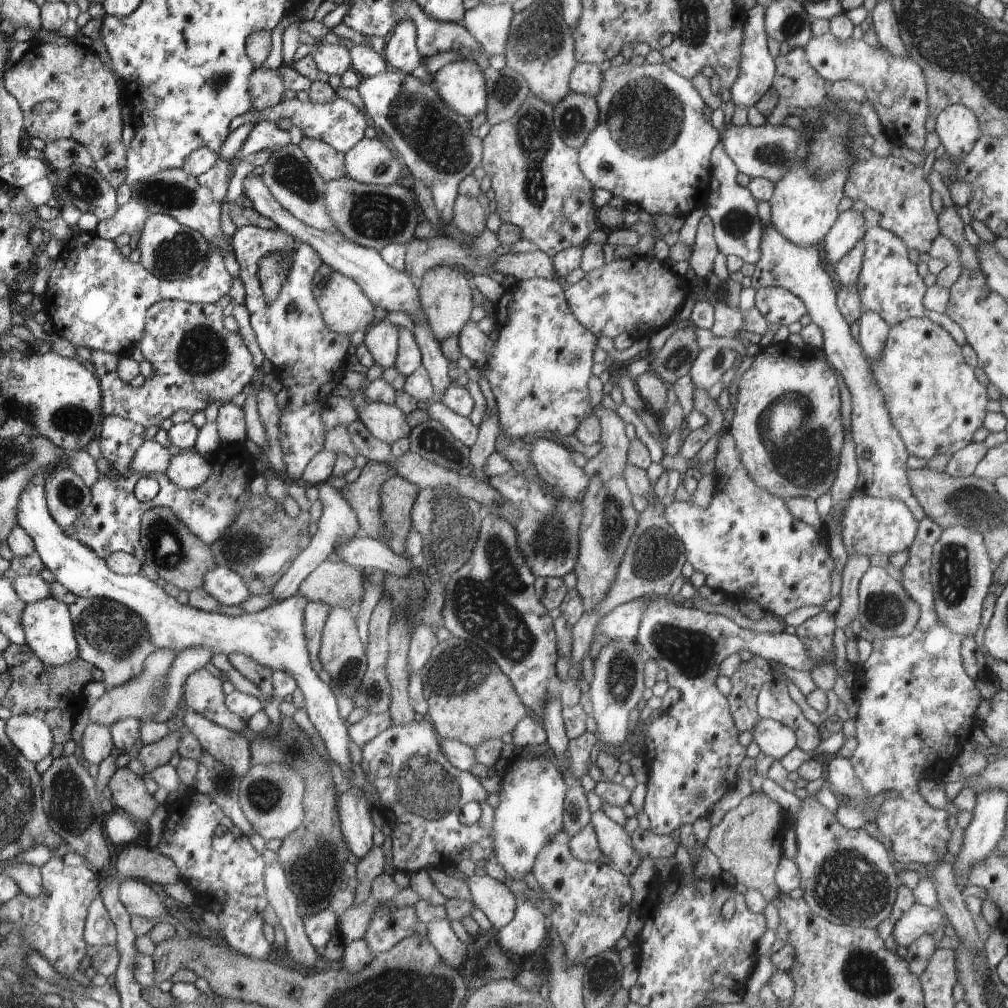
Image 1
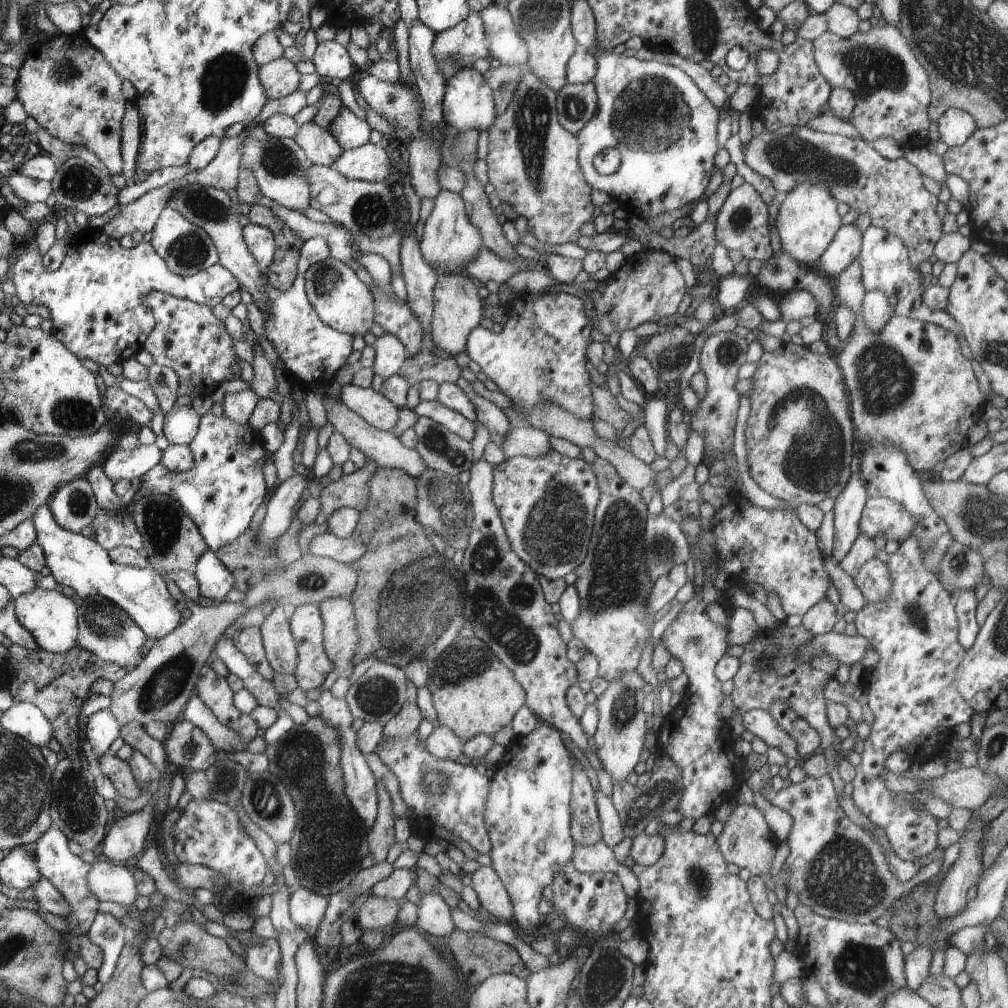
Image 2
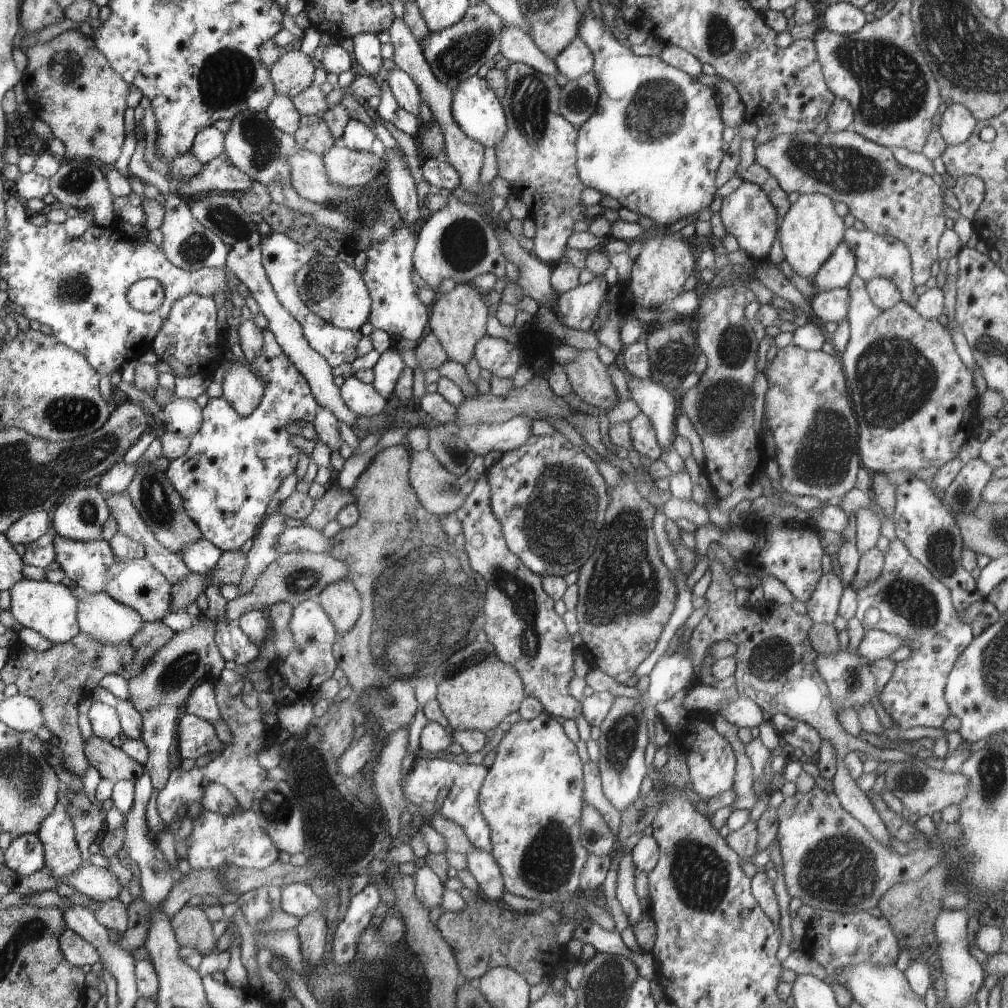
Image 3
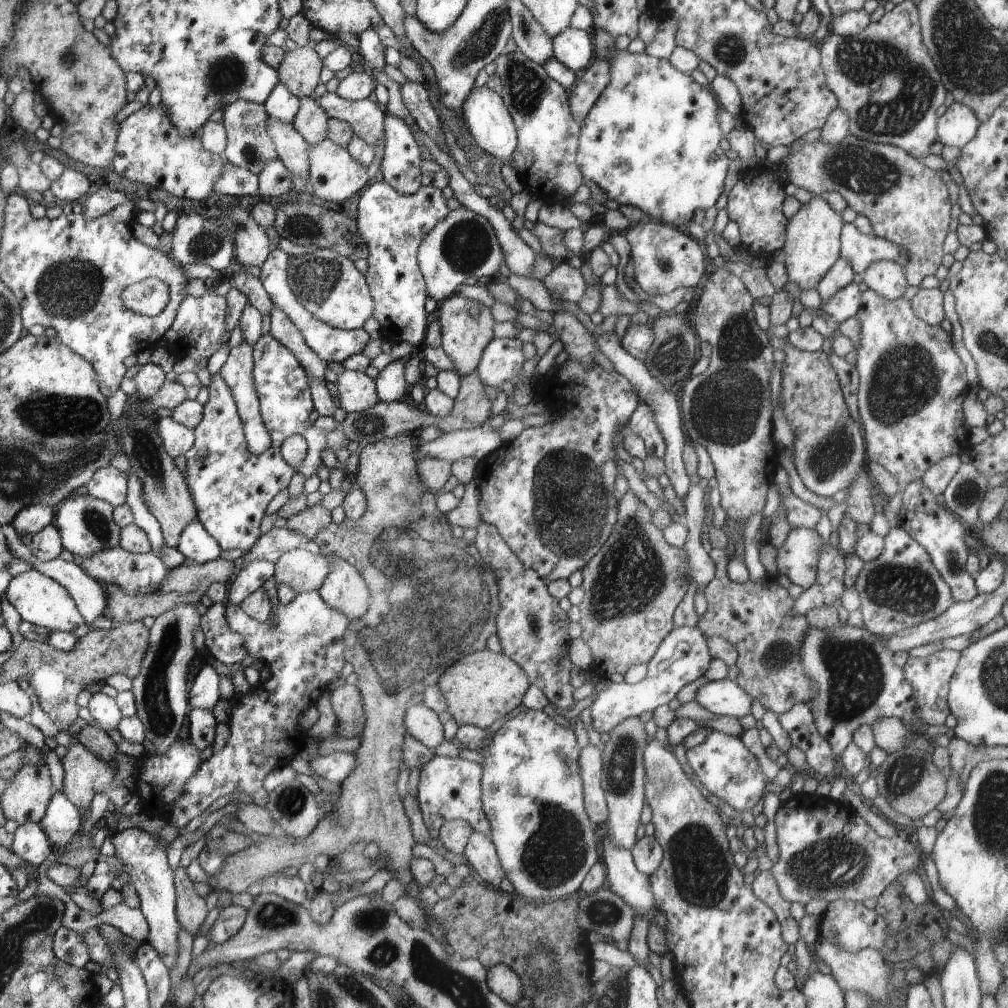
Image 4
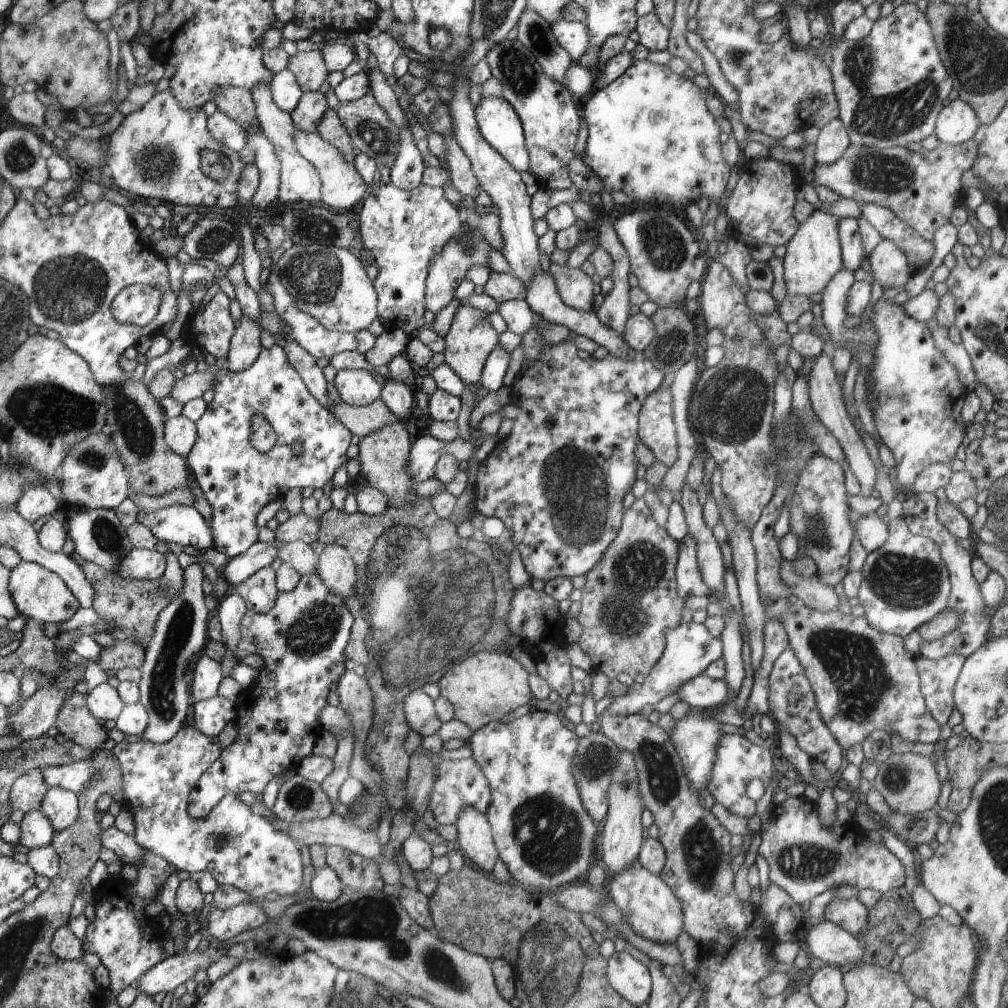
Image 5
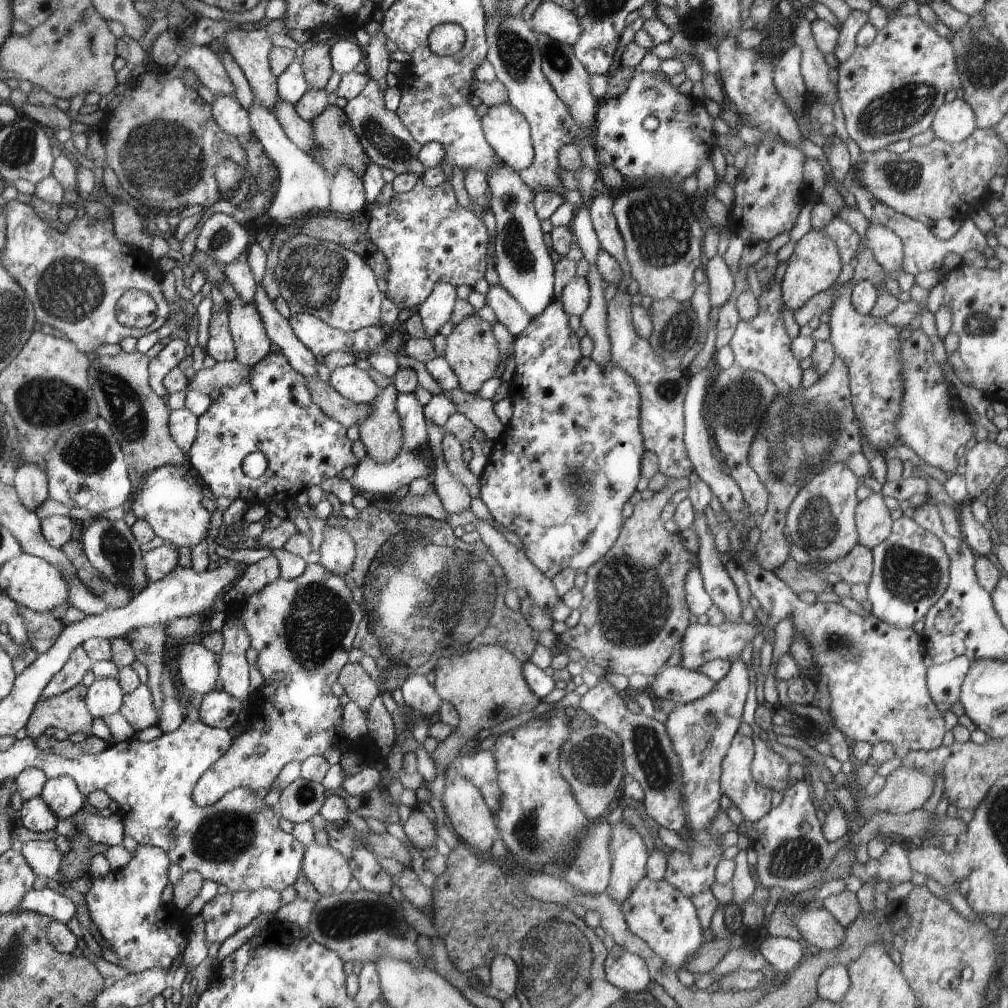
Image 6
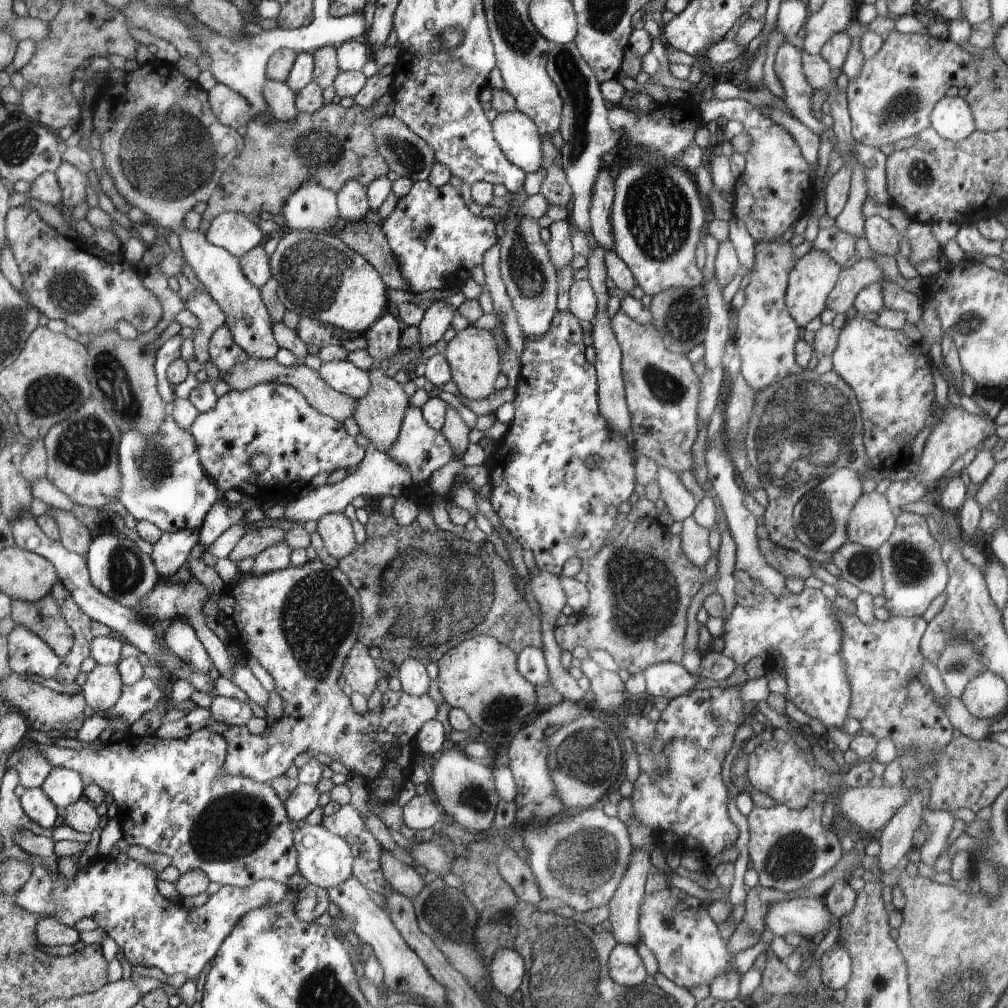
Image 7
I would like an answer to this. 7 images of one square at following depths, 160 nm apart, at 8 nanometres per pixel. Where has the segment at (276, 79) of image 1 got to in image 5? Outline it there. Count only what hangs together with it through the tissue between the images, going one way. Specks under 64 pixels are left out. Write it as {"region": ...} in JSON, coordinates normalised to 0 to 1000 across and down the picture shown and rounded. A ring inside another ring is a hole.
{"region":[[[297,51],[287,58],[285,68],[292,73],[301,91],[315,90],[326,71],[318,51]]]}

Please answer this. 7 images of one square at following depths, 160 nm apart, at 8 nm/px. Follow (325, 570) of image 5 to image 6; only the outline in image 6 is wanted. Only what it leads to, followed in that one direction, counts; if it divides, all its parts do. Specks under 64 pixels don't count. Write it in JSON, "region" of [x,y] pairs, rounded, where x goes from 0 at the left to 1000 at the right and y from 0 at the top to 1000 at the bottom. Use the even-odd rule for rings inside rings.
{"region":[[[322,522],[316,545],[316,559],[329,569],[341,573],[351,561],[351,535],[342,526]]]}

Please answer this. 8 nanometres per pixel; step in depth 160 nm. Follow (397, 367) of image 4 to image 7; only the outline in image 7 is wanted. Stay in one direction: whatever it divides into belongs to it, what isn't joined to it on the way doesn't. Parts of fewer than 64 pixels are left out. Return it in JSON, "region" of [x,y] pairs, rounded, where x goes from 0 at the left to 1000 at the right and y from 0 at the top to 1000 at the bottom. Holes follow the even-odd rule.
{"region":[[[407,402],[400,415],[400,423],[396,427],[396,435],[384,448],[387,454],[402,462],[409,471],[409,476],[413,482],[425,482],[424,476],[433,466],[438,465],[450,455],[454,456],[451,447],[448,446],[447,439],[444,438],[438,428],[434,428],[421,415],[420,408]]]}

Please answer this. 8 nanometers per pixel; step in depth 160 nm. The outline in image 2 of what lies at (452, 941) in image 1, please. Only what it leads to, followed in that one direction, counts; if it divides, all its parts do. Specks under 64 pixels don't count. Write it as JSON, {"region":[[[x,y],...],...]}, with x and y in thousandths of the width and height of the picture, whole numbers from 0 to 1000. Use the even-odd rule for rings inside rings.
{"region":[[[432,885],[419,886],[414,899],[414,918],[423,927],[433,931],[443,931],[453,922],[443,895]]]}

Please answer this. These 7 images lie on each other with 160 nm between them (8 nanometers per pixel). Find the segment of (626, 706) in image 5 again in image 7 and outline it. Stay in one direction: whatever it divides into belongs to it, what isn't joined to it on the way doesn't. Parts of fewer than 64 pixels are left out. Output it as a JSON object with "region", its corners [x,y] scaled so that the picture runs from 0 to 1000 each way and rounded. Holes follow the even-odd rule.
{"region":[[[747,577],[747,587],[756,590],[756,597],[748,602],[728,602],[712,631],[718,635],[715,648],[736,661],[748,651],[758,648],[762,651],[770,645],[778,654],[780,664],[779,691],[805,712],[813,714],[820,726],[821,723],[835,723],[837,714],[842,711],[844,683],[834,652],[836,626],[825,597],[814,586],[802,582],[794,589],[784,588],[773,594],[757,578]]]}

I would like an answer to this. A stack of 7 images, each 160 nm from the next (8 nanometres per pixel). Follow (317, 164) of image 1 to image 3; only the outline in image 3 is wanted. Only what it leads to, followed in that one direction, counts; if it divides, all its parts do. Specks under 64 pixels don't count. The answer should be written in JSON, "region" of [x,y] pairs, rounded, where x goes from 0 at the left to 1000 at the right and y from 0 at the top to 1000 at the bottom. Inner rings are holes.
{"region":[[[315,114],[299,115],[292,135],[295,145],[317,155],[321,155],[333,141],[324,121]]]}

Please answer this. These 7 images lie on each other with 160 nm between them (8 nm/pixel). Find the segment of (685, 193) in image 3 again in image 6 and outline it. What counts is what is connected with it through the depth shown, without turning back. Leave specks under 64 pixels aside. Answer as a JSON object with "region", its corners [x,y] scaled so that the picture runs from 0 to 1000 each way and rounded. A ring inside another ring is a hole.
{"region":[[[635,66],[629,71],[621,89],[611,97],[597,99],[591,108],[589,144],[592,160],[595,166],[607,165],[617,174],[618,179],[647,179],[662,181],[665,185],[676,187],[679,179],[690,174],[692,167],[700,157],[704,157],[705,150],[711,145],[708,130],[708,118],[698,105],[697,100],[686,93],[677,93],[664,80],[657,70],[637,70]],[[651,115],[653,127],[642,129],[639,127],[639,117]]]}

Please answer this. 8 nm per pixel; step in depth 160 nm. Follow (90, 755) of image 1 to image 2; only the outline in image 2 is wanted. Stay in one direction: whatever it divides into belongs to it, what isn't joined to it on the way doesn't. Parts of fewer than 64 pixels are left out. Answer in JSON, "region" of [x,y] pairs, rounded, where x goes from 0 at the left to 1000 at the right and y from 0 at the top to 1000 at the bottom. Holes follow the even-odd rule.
{"region":[[[105,703],[91,709],[85,718],[85,743],[90,750],[105,748],[111,736],[120,730],[120,719]]]}

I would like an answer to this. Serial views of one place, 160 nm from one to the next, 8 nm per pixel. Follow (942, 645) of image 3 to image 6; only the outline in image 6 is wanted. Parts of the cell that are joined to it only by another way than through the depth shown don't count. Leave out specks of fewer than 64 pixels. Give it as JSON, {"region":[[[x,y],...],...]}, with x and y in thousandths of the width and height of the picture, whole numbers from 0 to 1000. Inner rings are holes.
{"region":[[[895,512],[884,522],[884,529],[876,539],[865,546],[866,568],[860,579],[860,594],[863,595],[864,608],[883,621],[900,624],[918,613],[919,608],[933,595],[941,578],[942,553],[938,547],[936,538],[923,527],[910,521],[905,513]],[[952,650],[942,657],[920,662],[920,682],[935,708],[951,695],[953,681],[963,658],[959,651]]]}

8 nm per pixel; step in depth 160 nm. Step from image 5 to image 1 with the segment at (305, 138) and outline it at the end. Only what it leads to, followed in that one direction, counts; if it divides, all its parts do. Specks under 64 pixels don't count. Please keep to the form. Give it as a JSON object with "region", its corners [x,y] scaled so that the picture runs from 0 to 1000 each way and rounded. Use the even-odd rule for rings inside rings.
{"region":[[[360,137],[351,148],[342,151],[342,170],[344,176],[364,184],[382,185],[392,183],[397,177],[397,161],[389,149],[377,141]]]}

